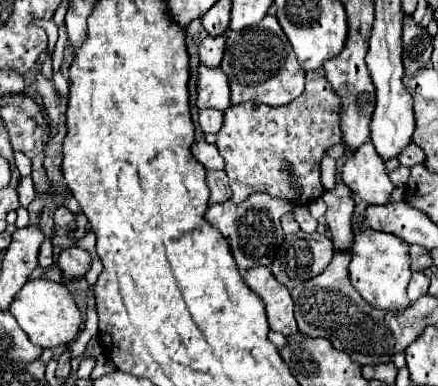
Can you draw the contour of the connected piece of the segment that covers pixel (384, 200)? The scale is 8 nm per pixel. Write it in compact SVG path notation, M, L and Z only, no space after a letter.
M372 142L358 148L342 166L344 184L368 204L388 204L394 184L388 178L382 156Z

